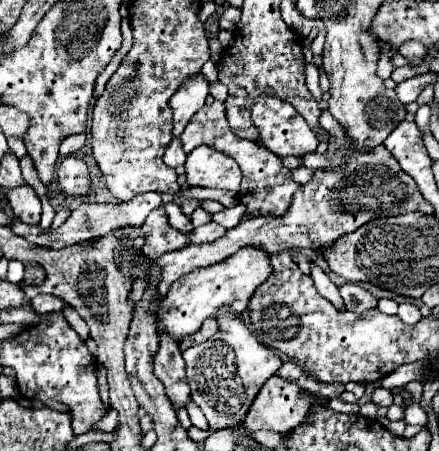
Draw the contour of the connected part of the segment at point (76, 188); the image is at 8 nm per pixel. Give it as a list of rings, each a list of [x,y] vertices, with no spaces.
[[[66,157],[58,165],[58,183],[62,187],[62,193],[82,197],[90,193],[90,177],[88,167],[78,157]]]

